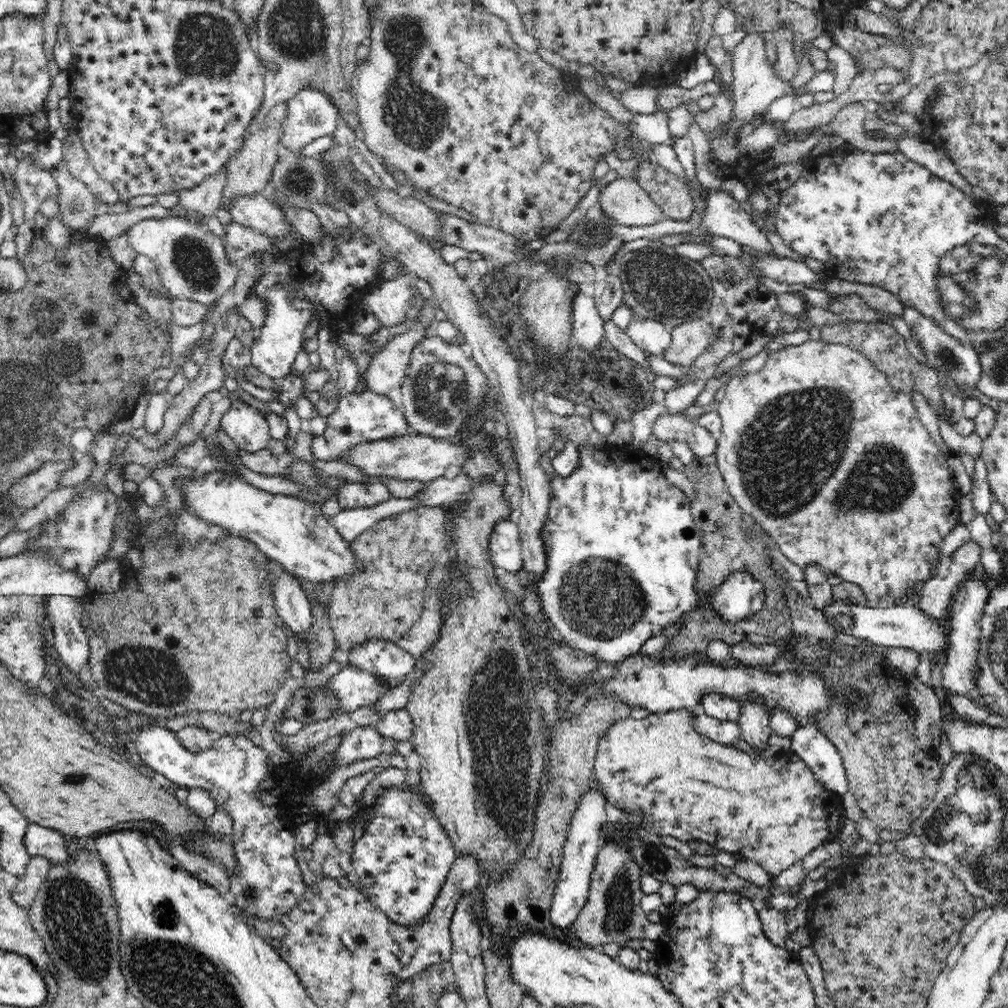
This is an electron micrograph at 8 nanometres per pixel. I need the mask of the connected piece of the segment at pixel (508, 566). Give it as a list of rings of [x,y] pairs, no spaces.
[[[504,521],[494,529],[491,557],[499,571],[512,574],[523,570],[523,552],[516,523]]]

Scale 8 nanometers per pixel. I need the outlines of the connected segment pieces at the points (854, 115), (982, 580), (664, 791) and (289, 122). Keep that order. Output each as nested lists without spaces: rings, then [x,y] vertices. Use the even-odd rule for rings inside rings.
[[[861,104],[844,107],[836,117],[826,126],[824,133],[829,136],[840,137],[849,147],[874,153],[899,153],[898,139],[887,137],[884,140],[867,139],[864,122],[869,118],[867,110]]]
[[[980,567],[969,573],[969,576],[956,588],[957,592],[952,601],[951,620],[946,626],[948,644],[944,650],[945,663],[941,682],[946,690],[955,691],[970,698],[972,697],[972,664],[977,656],[982,612],[989,602],[991,587],[991,579]]]
[[[668,712],[660,714],[651,714],[641,720],[634,720],[628,716],[627,719],[618,722],[616,726],[609,728],[607,735],[600,741],[597,750],[596,764],[593,774],[595,780],[601,784],[601,788],[607,794],[609,803],[616,808],[641,808],[647,818],[651,820],[651,826],[654,832],[660,835],[672,836],[684,841],[687,844],[712,844],[716,850],[723,852],[732,852],[732,854],[742,854],[744,859],[752,860],[758,863],[766,872],[772,876],[780,874],[783,870],[790,868],[792,864],[807,858],[818,847],[824,843],[834,841],[840,834],[842,820],[846,818],[842,805],[842,795],[829,791],[824,788],[822,783],[815,779],[812,769],[805,763],[805,760],[794,752],[790,752],[790,757],[778,759],[752,757],[750,752],[738,751],[728,745],[718,744],[708,740],[706,737],[696,733],[691,726],[691,717],[693,714],[688,712]]]
[[[302,86],[294,97],[289,98],[286,106],[287,118],[285,119],[281,143],[288,145],[288,147],[306,147],[318,138],[333,135],[340,120],[342,120],[341,106],[334,103],[334,98],[330,93],[315,86]]]

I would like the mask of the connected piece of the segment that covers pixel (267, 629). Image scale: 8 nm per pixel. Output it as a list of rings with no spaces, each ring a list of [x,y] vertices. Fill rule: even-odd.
[[[230,535],[225,543],[218,543],[217,546],[208,546],[208,543],[200,543],[195,551],[186,549],[179,557],[166,555],[158,549],[150,549],[143,552],[145,560],[144,572],[130,573],[126,578],[126,588],[120,594],[112,595],[88,595],[83,597],[81,605],[86,608],[88,615],[92,617],[91,625],[83,624],[84,630],[90,640],[91,652],[88,672],[97,682],[97,688],[106,697],[116,704],[125,707],[131,712],[153,716],[154,718],[163,718],[170,720],[176,716],[185,715],[193,711],[214,712],[222,715],[237,715],[244,710],[255,711],[262,707],[268,707],[274,698],[276,691],[282,688],[286,678],[290,675],[290,666],[292,660],[287,654],[287,636],[289,630],[283,621],[277,616],[276,608],[273,606],[273,593],[271,581],[262,567],[262,555],[256,550],[255,543],[249,541],[241,535]],[[96,624],[101,624],[105,628],[106,636],[101,638],[97,636]]]

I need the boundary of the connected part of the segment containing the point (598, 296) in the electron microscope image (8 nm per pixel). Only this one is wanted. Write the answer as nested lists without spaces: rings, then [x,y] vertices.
[[[618,273],[607,274],[604,280],[594,283],[593,299],[598,314],[610,321],[613,314],[625,304],[623,282]]]

